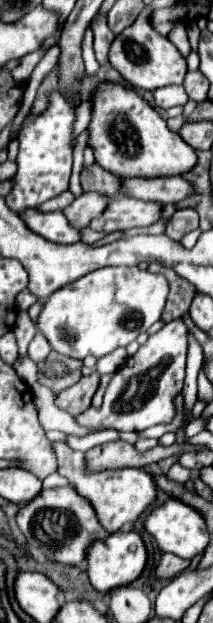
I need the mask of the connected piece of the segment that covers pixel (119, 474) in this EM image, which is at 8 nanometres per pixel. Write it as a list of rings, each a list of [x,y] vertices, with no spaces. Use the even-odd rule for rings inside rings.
[[[56,442],[54,452],[58,458],[58,474],[68,478],[70,486],[86,500],[90,500],[98,522],[106,532],[120,532],[120,530],[130,530],[134,520],[154,502],[156,498],[156,484],[148,472],[142,468],[116,468],[116,470],[100,470],[92,472],[88,470],[84,462],[84,452],[72,450],[68,444]]]

